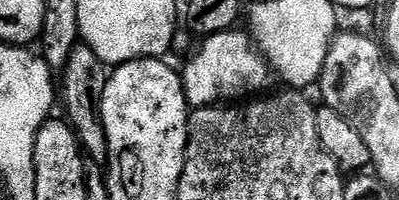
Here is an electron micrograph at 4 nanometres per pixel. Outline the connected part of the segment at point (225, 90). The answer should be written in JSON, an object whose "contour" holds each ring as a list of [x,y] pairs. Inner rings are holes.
{"contour":[[[231,29],[218,35],[205,36],[199,42],[202,44],[199,45],[198,52],[187,61],[186,68],[181,68],[182,88],[191,108],[213,107],[223,101],[241,100],[251,93],[261,92],[258,90],[265,85],[266,78],[271,78],[272,72],[266,56],[259,52],[253,38],[245,30],[238,30]]]}

